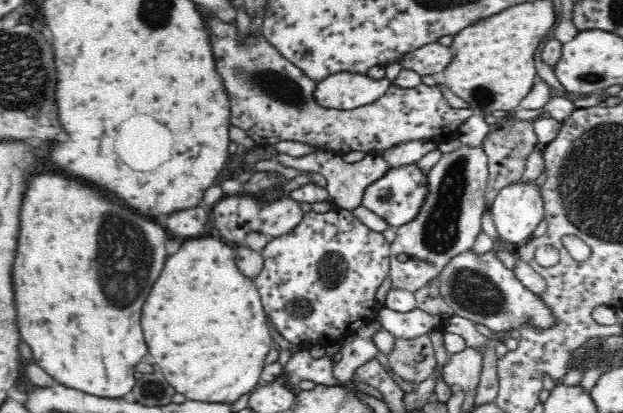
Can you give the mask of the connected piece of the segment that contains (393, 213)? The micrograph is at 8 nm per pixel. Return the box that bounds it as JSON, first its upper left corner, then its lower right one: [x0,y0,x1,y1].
[361,163,428,229]

